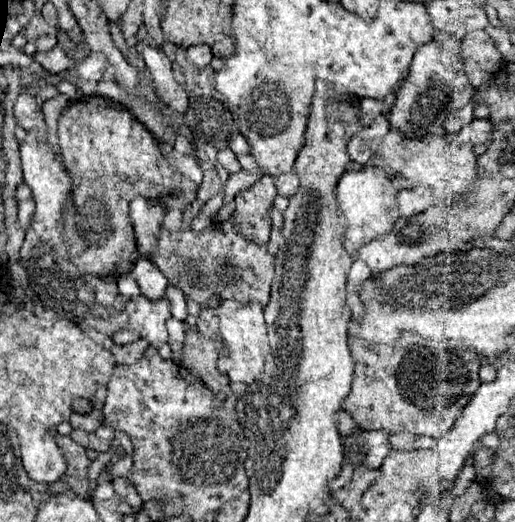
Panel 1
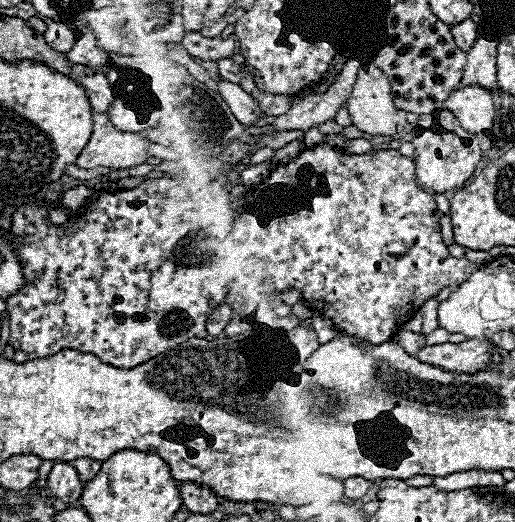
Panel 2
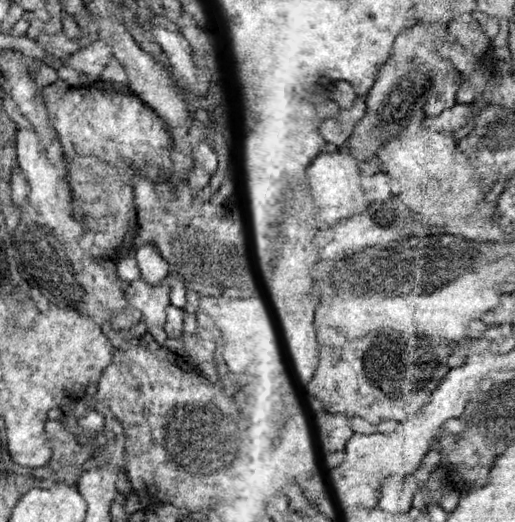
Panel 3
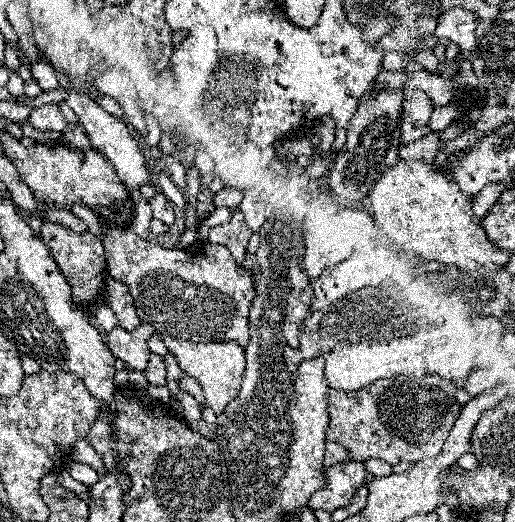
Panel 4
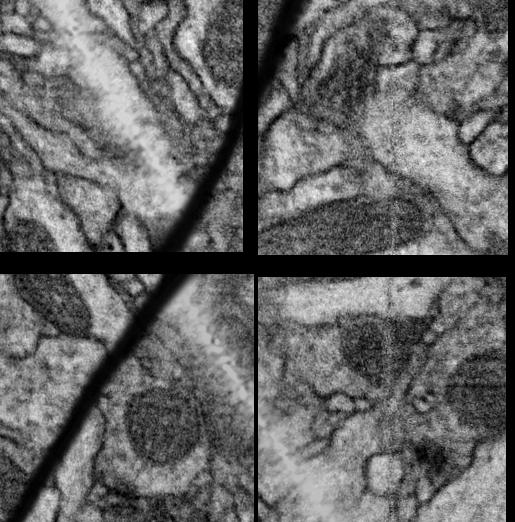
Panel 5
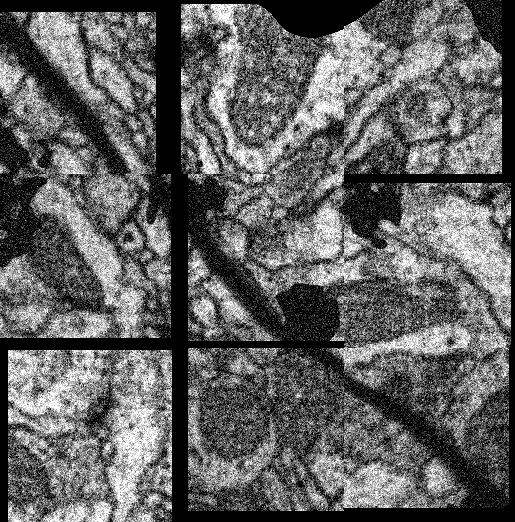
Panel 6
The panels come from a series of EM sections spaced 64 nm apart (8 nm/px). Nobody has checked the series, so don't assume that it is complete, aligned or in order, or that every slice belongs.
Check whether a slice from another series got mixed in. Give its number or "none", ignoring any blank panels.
2

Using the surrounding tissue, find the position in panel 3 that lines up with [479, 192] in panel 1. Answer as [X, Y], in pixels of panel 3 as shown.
[455, 178]

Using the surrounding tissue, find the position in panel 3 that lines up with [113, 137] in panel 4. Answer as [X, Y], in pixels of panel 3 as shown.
[157, 85]

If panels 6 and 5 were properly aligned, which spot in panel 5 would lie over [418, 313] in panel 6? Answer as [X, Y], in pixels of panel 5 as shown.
[385, 233]

